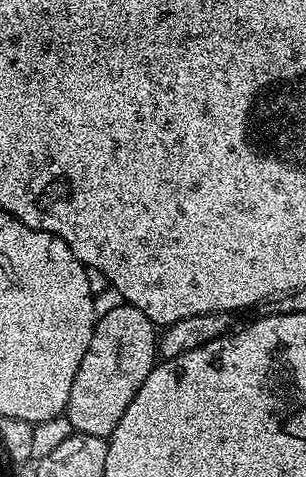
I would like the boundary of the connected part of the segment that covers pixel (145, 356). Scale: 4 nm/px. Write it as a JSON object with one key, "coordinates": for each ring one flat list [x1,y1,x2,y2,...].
{"coordinates":[[123,304,100,315,93,323,91,344,87,344,83,364,75,372,75,384,71,384,67,417,74,431,104,439,112,436,154,365,155,327,139,308]]}

